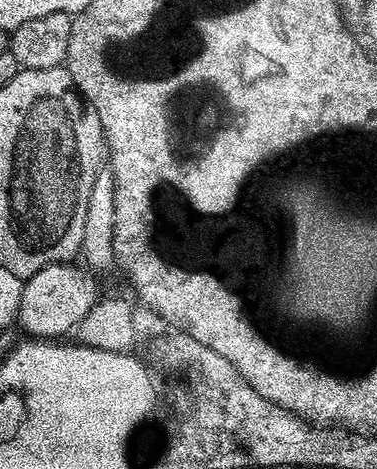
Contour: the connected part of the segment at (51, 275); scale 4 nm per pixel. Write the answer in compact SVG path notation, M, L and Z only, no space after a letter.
M77 263L48 265L43 267L43 271L28 277L22 284L17 321L29 332L26 334L30 338L64 338L98 302L97 281L93 278L96 276L88 268L78 265Z

